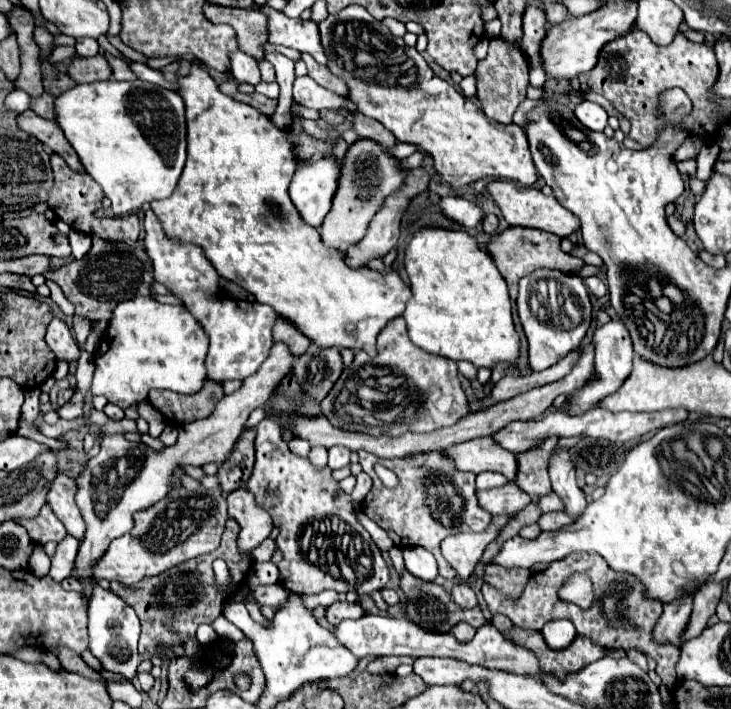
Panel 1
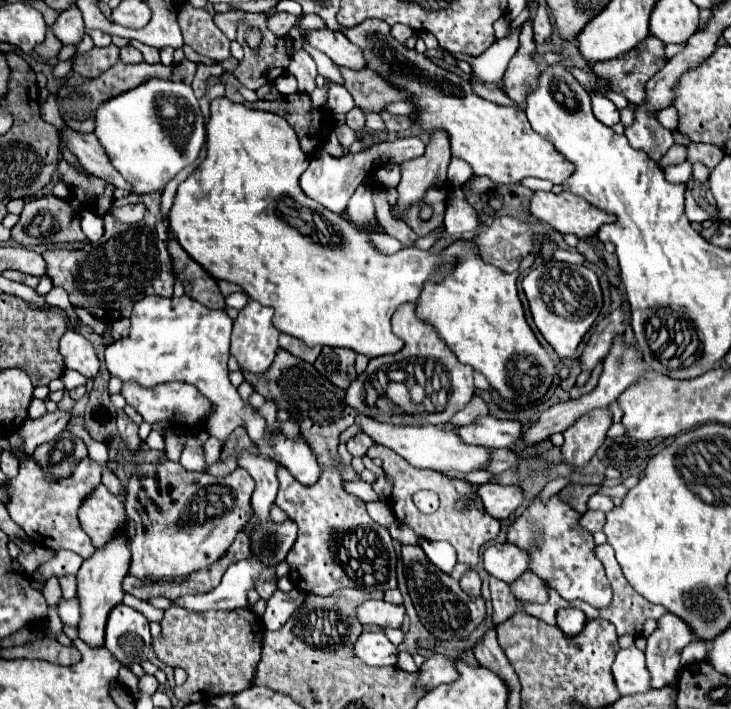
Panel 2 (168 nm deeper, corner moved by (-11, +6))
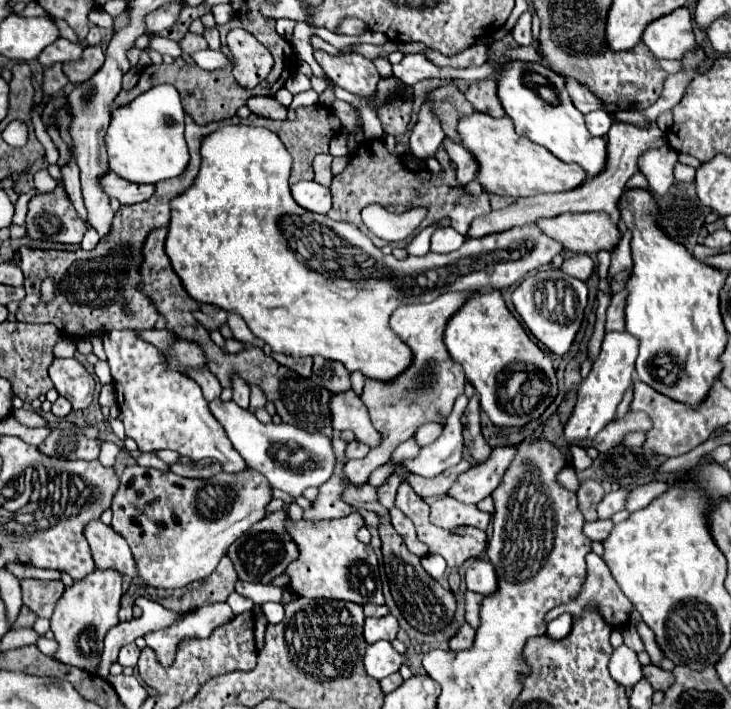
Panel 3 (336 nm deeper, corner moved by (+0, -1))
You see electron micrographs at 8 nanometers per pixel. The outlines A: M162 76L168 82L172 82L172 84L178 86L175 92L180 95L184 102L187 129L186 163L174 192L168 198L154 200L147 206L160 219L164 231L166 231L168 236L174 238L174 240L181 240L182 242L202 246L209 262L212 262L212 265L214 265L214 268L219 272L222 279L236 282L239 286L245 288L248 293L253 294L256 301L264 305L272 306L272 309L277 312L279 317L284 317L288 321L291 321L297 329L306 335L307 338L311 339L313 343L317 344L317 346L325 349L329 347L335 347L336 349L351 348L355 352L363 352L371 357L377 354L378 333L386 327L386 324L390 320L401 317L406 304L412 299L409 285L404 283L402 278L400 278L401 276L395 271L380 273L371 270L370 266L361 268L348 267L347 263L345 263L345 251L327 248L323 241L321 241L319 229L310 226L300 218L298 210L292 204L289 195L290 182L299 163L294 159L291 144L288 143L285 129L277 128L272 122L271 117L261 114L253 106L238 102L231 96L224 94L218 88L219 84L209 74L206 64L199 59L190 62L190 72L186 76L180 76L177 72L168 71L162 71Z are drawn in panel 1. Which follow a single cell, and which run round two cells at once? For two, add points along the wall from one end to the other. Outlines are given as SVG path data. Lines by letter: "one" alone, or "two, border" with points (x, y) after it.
A: one

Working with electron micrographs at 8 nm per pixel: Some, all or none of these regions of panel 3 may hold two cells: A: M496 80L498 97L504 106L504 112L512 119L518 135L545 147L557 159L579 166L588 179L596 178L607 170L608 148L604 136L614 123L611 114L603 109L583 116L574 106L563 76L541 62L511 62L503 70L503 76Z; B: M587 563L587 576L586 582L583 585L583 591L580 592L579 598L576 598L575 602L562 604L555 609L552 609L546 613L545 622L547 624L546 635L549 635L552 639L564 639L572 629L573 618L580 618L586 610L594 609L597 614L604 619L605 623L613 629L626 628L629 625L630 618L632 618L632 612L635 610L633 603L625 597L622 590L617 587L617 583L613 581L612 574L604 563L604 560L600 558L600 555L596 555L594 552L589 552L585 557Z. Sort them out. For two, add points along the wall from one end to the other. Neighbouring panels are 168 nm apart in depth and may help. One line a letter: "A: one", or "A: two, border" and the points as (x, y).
A: two, border (585, 116), (585, 127), (593, 135), (603, 137)
B: two, border (572, 618), (566, 612), (560, 614), (547, 624)

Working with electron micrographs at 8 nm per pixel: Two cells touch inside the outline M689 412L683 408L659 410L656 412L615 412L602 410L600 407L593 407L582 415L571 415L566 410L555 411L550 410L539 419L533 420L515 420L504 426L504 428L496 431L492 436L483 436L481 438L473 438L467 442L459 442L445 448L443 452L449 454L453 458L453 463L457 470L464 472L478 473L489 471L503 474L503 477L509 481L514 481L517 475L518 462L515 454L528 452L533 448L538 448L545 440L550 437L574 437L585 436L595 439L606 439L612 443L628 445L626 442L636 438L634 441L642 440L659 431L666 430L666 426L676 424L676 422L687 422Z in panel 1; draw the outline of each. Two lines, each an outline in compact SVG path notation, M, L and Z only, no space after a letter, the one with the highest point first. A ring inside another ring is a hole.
M593 407L582 415L571 415L566 410L555 411L550 410L539 419L533 420L515 420L504 426L504 428L492 434L492 438L502 448L513 452L513 454L521 454L521 452L528 452L533 448L538 448L545 440L550 437L574 437L585 436L595 439L606 439L612 443L619 443L628 445L626 442L636 438L634 441L642 440L659 431L659 429L666 430L666 426L676 424L676 422L687 422L689 412L683 408L659 410L656 412L615 412L602 410L600 407Z
M483 436L481 438L467 440L467 442L459 442L454 444L454 446L445 448L443 452L449 454L449 457L453 458L453 463L456 465L457 470L472 472L475 475L489 471L503 474L503 477L507 478L509 481L514 481L516 479L518 466L516 456L513 452L497 444L492 436Z

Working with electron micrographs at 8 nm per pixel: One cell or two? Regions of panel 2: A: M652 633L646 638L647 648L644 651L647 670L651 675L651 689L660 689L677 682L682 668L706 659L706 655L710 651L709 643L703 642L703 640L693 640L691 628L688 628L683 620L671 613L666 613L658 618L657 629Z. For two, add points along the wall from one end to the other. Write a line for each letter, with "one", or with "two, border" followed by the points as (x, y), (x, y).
A: two, border (692, 639), (680, 652), (678, 661), (682, 667)

